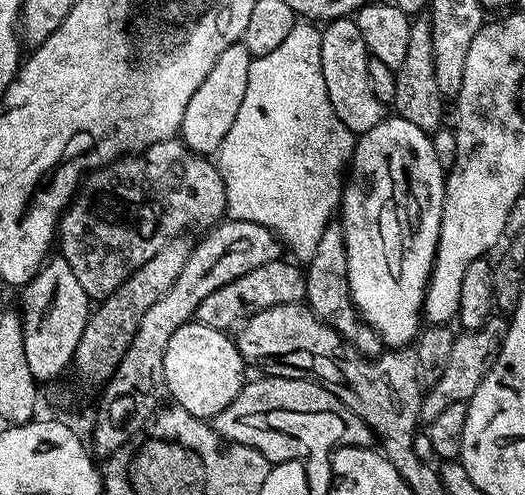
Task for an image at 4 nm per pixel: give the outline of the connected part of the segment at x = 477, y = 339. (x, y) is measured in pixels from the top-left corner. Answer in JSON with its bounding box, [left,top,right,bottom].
[422,315,507,423]

